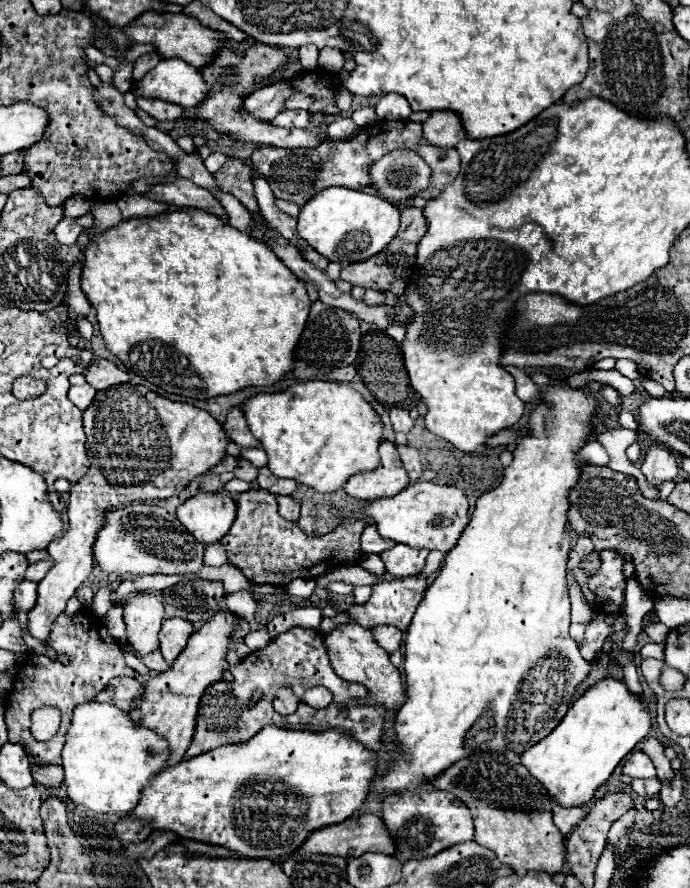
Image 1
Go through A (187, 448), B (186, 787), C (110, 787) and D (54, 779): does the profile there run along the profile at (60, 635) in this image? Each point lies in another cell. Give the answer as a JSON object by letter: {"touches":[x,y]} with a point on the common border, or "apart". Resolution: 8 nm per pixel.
{"A":{"touches":[52,625]},"B":"apart","C":{"touches":[68,728]},"D":{"touches":[47,764]}}

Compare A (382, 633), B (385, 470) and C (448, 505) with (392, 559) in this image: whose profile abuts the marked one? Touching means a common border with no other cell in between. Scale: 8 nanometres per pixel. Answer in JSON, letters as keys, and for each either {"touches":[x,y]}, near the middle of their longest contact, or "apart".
{"A":"apart","B":"apart","C":{"touches":[412,547]}}

